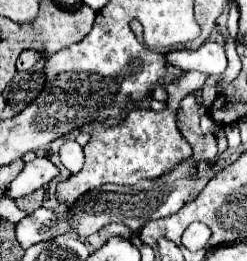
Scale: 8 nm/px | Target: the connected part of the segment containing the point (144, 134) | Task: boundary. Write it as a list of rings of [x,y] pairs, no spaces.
[[[186,72],[166,86],[166,92],[170,96],[166,110],[152,112],[136,108],[120,126],[94,128],[92,140],[84,146],[86,164],[78,174],[72,174],[68,180],[58,184],[58,200],[66,206],[72,206],[82,194],[106,182],[132,186],[144,178],[158,178],[172,166],[176,166],[180,160],[188,158],[192,154],[192,146],[176,128],[176,112],[180,100],[190,92],[201,89],[207,78],[208,76],[200,72]]]

